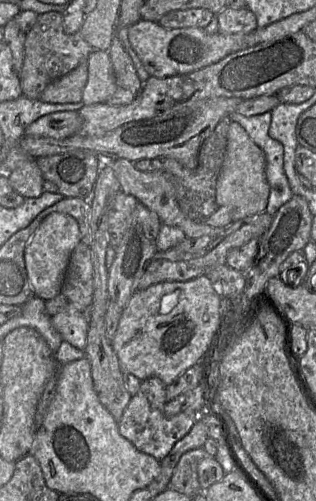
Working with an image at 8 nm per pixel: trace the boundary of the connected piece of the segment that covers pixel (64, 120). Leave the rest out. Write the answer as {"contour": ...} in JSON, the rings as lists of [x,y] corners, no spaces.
{"contour":[[[62,111],[44,115],[25,128],[25,136],[66,139],[76,135],[82,119],[76,111]]]}

